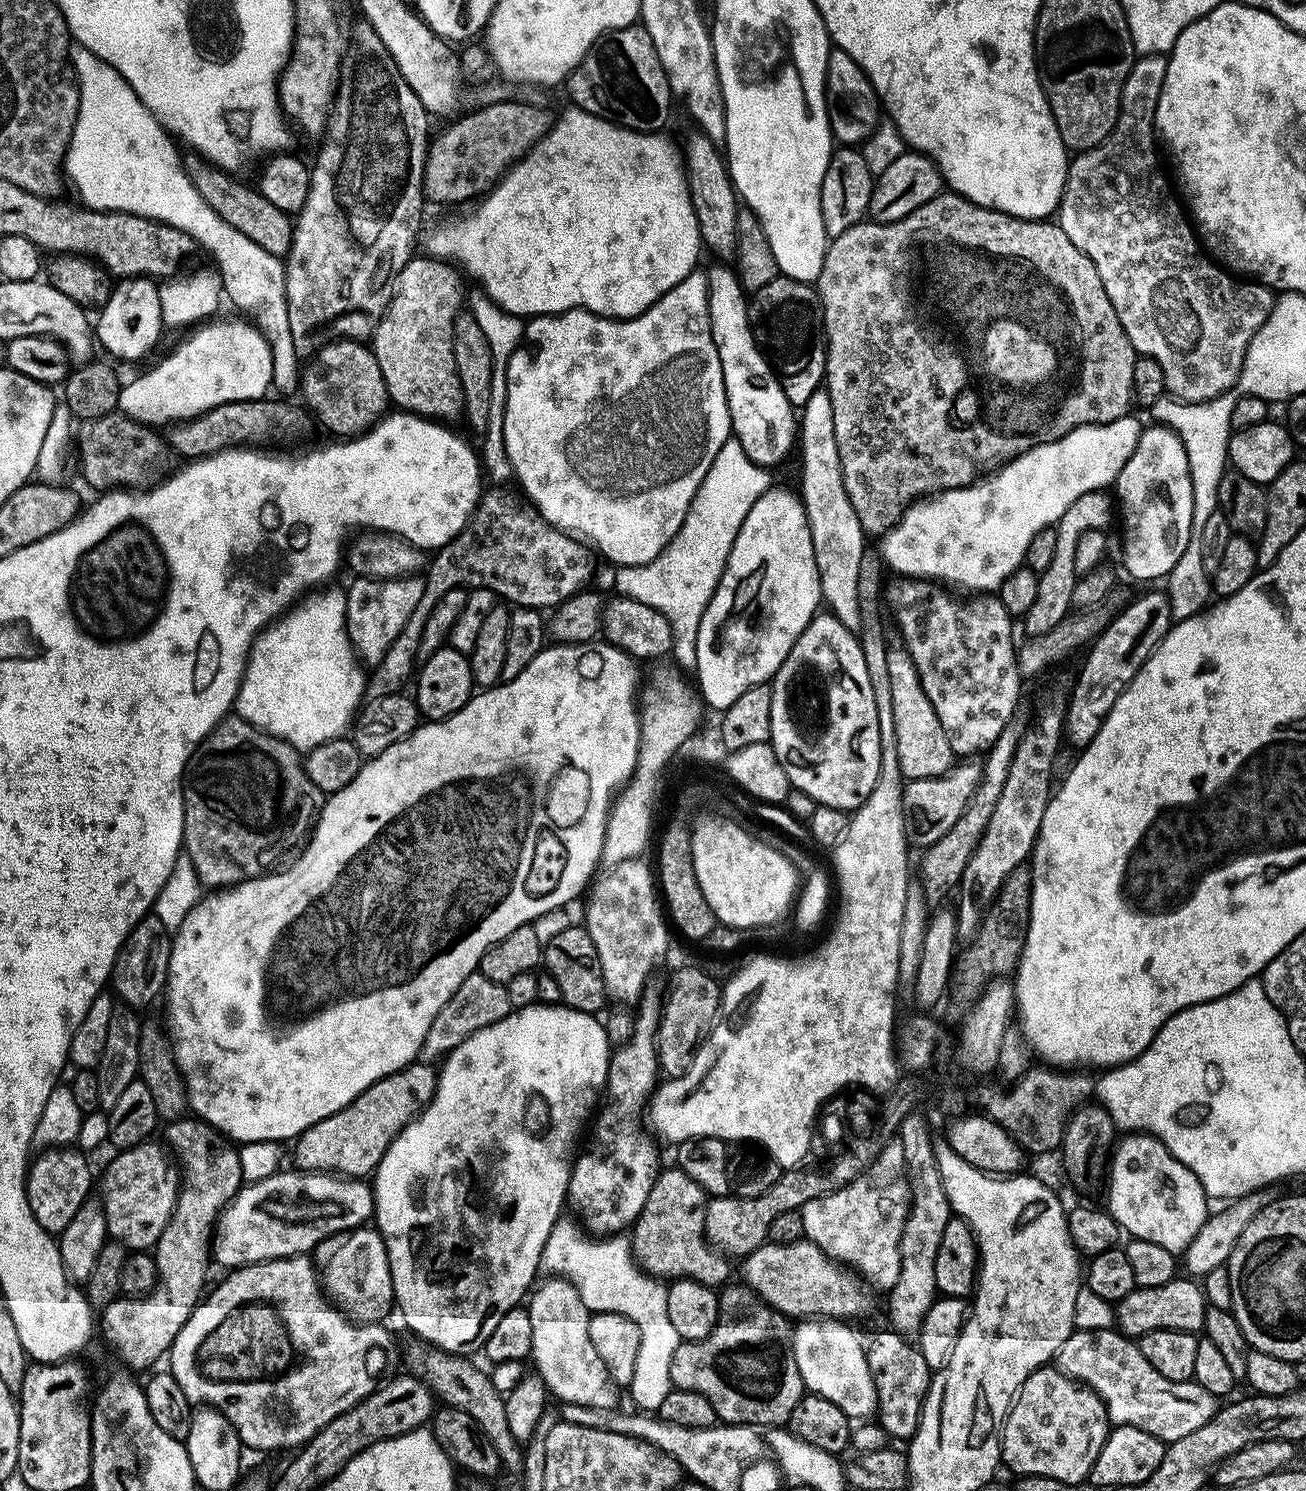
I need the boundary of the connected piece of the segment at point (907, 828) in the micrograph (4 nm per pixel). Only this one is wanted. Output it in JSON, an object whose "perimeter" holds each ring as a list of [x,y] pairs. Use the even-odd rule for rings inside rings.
{"perimeter":[[[960,762],[944,776],[931,776],[908,780],[902,794],[904,835],[913,845],[927,846],[938,842],[942,834],[953,828],[971,802],[971,796],[981,781],[981,765],[976,762]]]}

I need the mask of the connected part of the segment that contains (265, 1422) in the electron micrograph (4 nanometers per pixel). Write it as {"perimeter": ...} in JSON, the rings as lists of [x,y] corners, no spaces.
{"perimeter":[[[301,1254],[282,1260],[266,1260],[262,1264],[246,1264],[242,1268],[229,1271],[225,1275],[228,1277],[213,1292],[211,1289],[192,1309],[190,1318],[174,1338],[170,1349],[170,1357],[172,1356],[170,1371],[174,1378],[178,1378],[178,1386],[182,1386],[182,1394],[186,1394],[188,1403],[193,1406],[211,1406],[213,1409],[222,1410],[224,1417],[236,1427],[236,1432],[240,1435],[241,1445],[245,1449],[257,1448],[260,1452],[270,1452],[274,1448],[282,1448],[294,1443],[297,1443],[298,1446],[303,1445],[305,1442],[313,1440],[334,1418],[338,1418],[343,1412],[351,1410],[353,1406],[365,1400],[378,1387],[375,1372],[368,1370],[367,1367],[370,1364],[372,1351],[375,1350],[376,1346],[380,1348],[391,1346],[392,1340],[388,1337],[387,1330],[380,1324],[357,1326],[333,1307],[322,1295],[317,1269],[316,1272],[312,1269],[312,1264],[308,1259],[307,1255]]]}

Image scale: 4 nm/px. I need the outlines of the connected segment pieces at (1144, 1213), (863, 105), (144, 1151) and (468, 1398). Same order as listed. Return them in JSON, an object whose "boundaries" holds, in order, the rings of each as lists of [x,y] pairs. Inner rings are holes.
{"boundaries":[[[[1128,1134],[1125,1137],[1121,1144],[1119,1141],[1115,1145],[1110,1156],[1107,1211],[1129,1237],[1158,1242],[1158,1246],[1166,1246],[1166,1250],[1177,1254],[1186,1253],[1208,1220],[1209,1196],[1195,1174],[1178,1162],[1155,1136]]],[[[835,46],[828,49],[824,71],[824,101],[828,107],[828,124],[832,127],[833,137],[844,146],[856,146],[866,140],[872,129],[877,127],[881,119],[879,116],[882,116],[880,99],[862,66],[858,66],[858,62],[854,62],[846,50]]],[[[152,1143],[138,1144],[116,1154],[104,1177],[98,1180],[108,1236],[128,1250],[148,1250],[155,1246],[172,1217],[172,1206],[176,1203],[177,1185],[168,1181],[169,1157],[163,1147],[160,1149]]],[[[417,1338],[417,1340],[408,1340],[405,1342],[404,1360],[408,1363],[407,1371],[415,1376],[416,1379],[424,1381],[437,1401],[443,1402],[450,1408],[466,1410],[466,1412],[478,1422],[481,1430],[483,1430],[483,1432],[487,1434],[488,1439],[491,1440],[494,1450],[500,1455],[501,1465],[503,1465],[505,1469],[509,1468],[510,1471],[516,1473],[519,1473],[521,1469],[523,1469],[524,1452],[522,1451],[522,1445],[514,1438],[514,1434],[510,1434],[510,1422],[506,1418],[506,1406],[504,1405],[505,1397],[493,1386],[491,1375],[489,1375],[487,1371],[483,1372],[483,1370],[472,1361],[475,1359],[469,1358],[464,1354],[444,1352],[437,1348],[434,1349],[431,1343]]]]}

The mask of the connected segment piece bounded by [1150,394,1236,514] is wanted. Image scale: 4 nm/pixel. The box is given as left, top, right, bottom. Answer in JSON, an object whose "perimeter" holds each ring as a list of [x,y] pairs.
{"perimeter":[[[1225,394],[1207,402],[1185,402],[1179,398],[1161,398],[1152,404],[1150,409],[1150,415],[1156,419],[1153,421],[1174,432],[1186,450],[1188,473],[1192,479],[1192,501],[1194,502],[1192,512],[1214,514],[1214,510],[1221,503],[1220,479],[1226,475],[1228,437],[1230,425],[1233,423],[1232,407],[1235,404],[1236,396]]]}

